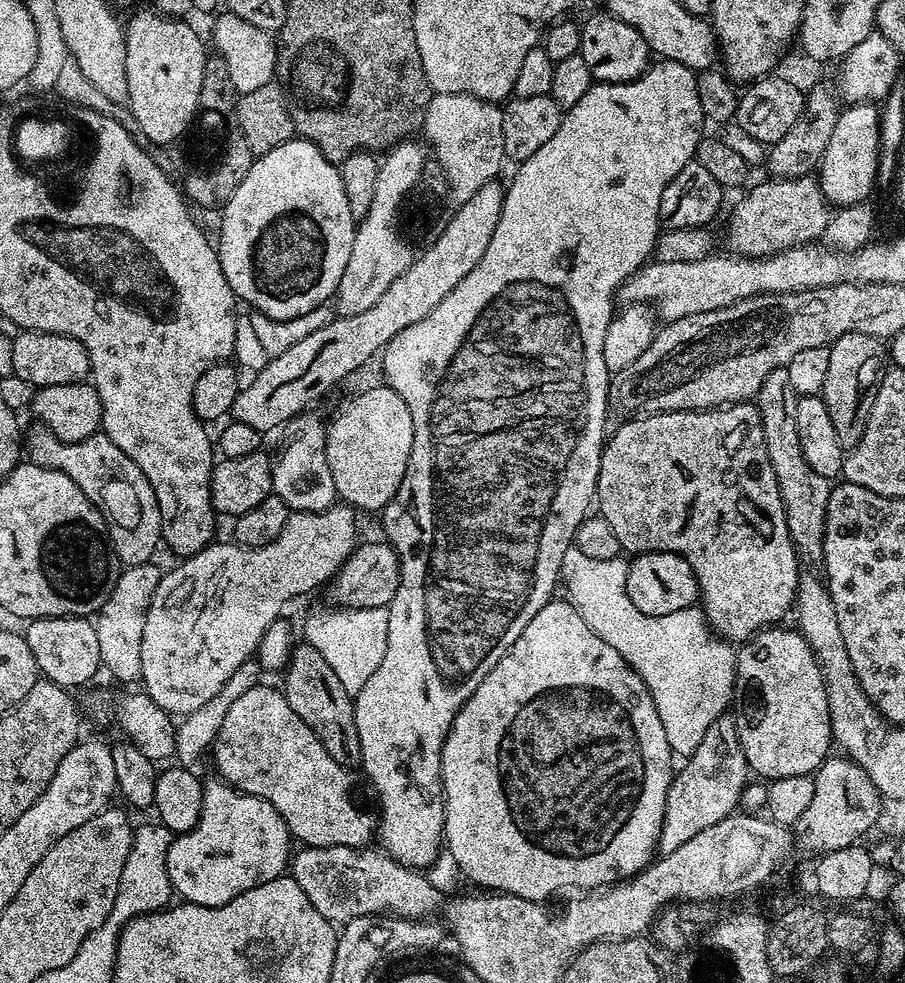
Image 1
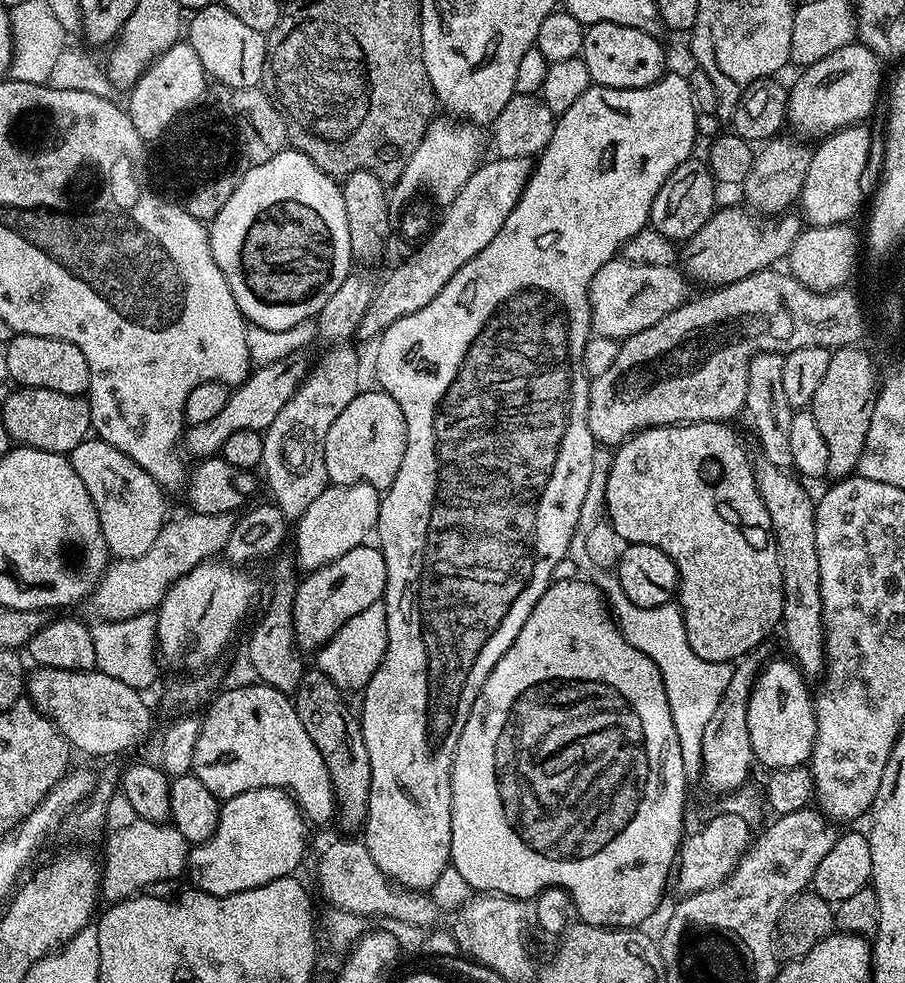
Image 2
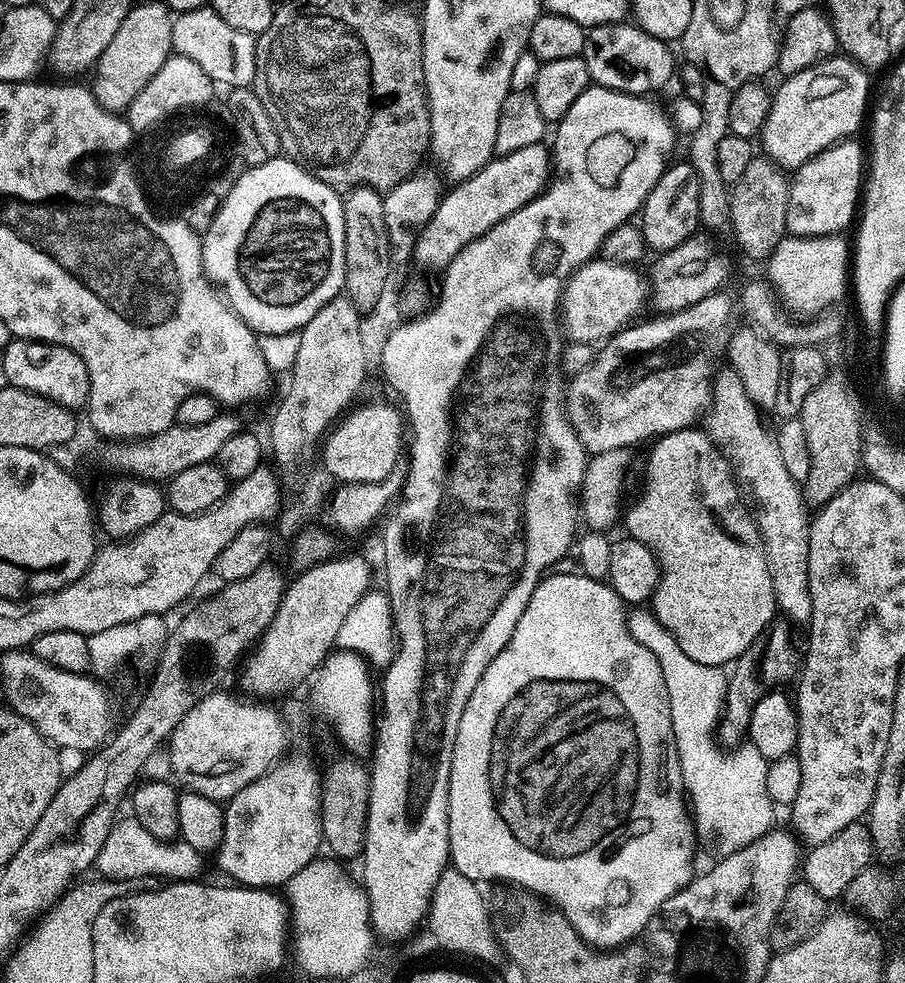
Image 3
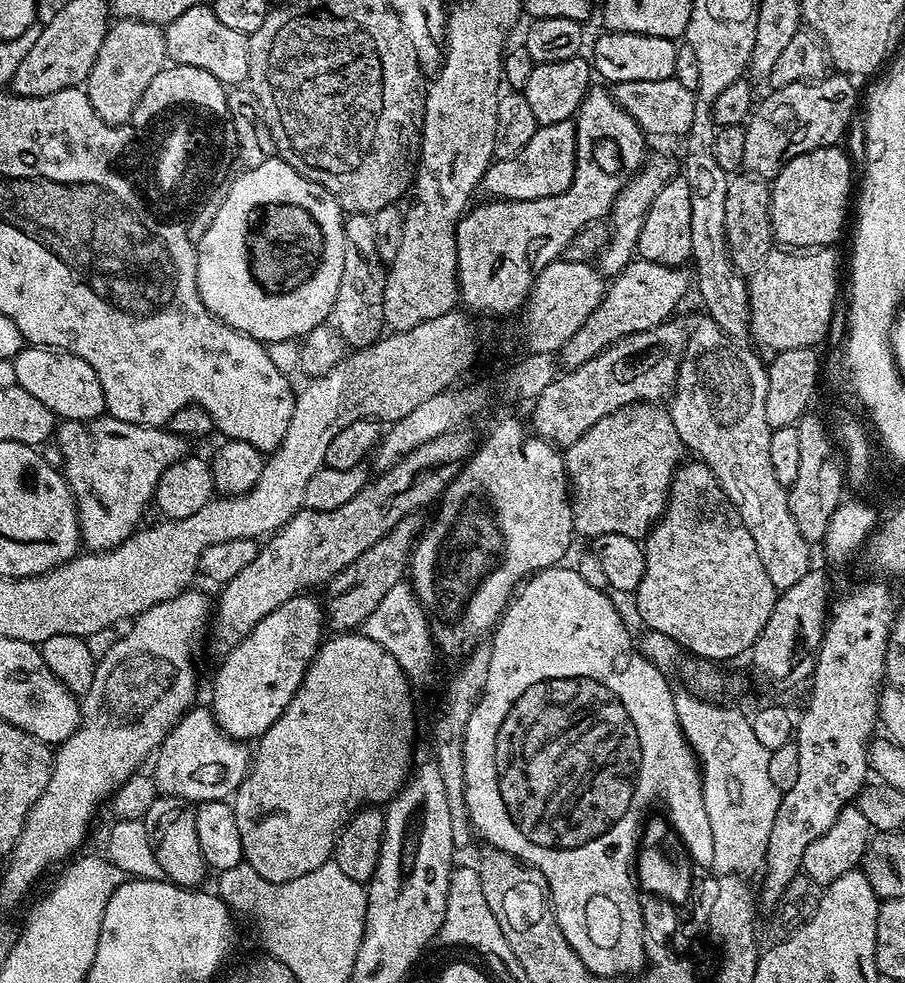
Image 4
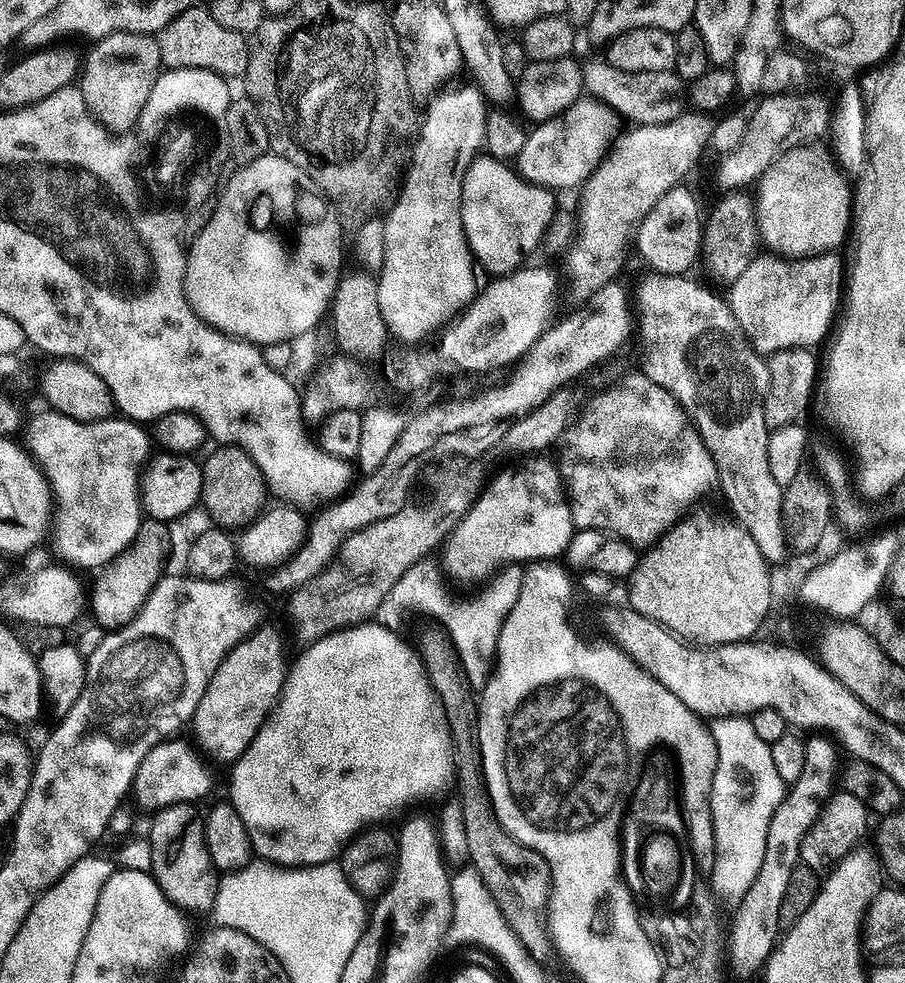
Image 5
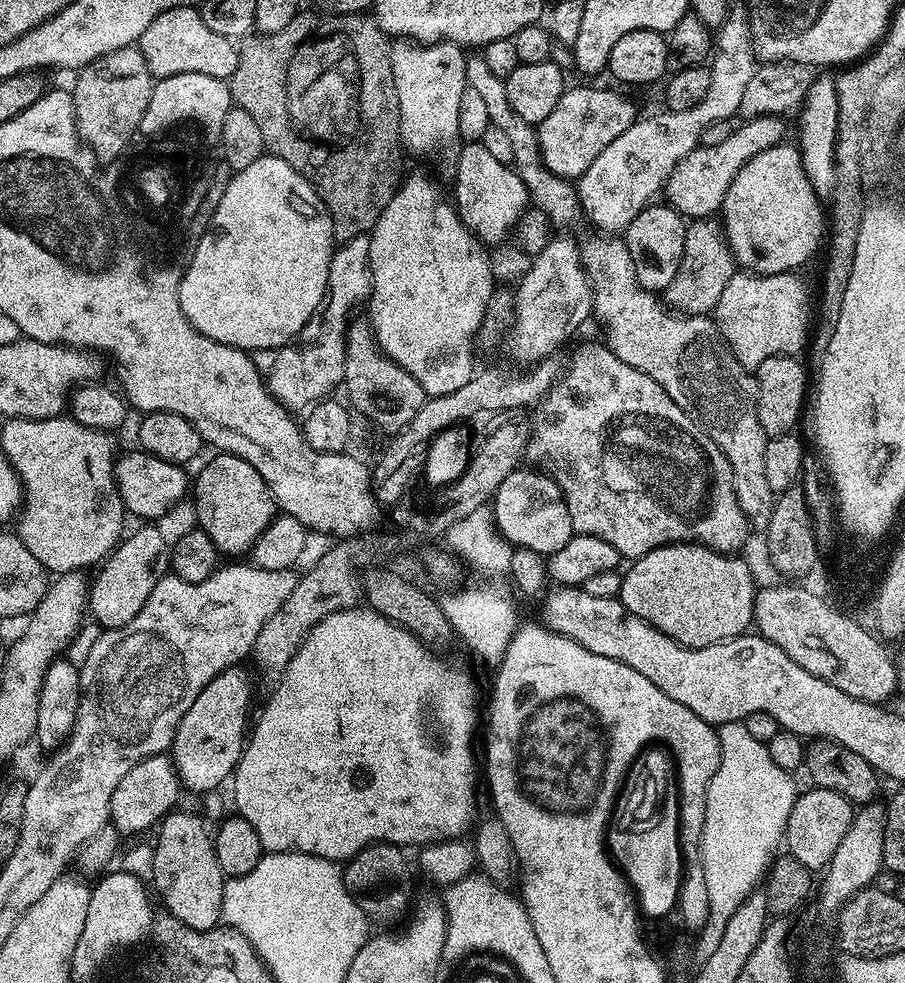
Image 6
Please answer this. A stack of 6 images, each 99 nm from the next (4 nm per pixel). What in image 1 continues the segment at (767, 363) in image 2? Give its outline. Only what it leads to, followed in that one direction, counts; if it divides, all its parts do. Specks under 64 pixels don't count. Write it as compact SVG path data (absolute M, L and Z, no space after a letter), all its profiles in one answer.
M779 368L766 374L766 382L762 382L754 403L762 418L766 454L770 454L770 466L774 466L774 474L778 478L778 490L782 494L782 506L792 545L803 559L805 556L810 563L819 565L824 559L826 506L830 502L833 485L829 477L814 471L810 462L806 462L806 454L802 454L802 442L798 442L797 399L794 386L790 386L788 369Z

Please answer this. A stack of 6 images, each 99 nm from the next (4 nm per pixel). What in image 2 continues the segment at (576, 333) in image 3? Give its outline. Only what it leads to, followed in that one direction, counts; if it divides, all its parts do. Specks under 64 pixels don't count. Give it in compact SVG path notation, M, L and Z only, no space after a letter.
M623 258L606 262L588 287L593 333L617 342L638 334L681 308L689 299L688 287L689 281L676 266L642 266Z

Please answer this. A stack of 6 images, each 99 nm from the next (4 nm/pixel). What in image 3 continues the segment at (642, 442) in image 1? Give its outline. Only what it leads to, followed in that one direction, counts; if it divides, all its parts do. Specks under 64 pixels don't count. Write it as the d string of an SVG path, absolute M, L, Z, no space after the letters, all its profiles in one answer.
M691 427L683 428L677 432L667 432L651 445L653 448L652 453L648 456L648 481L644 484L644 493L641 494L640 501L629 512L627 509L623 513L622 524L628 527L627 535L631 539L642 542L652 551L660 567L660 581L656 587L656 593L650 601L650 610L658 618L658 622L662 622L662 626L666 626L666 630L670 630L670 634L678 642L678 646L682 646L682 651L689 658L694 658L694 662L702 662L702 666L718 668L731 665L749 646L757 643L765 635L769 625L773 623L774 617L772 615L777 615L778 609L774 594L774 582L770 582L770 566L764 553L764 540L760 536L760 528L756 524L755 515L750 511L749 505L742 495L741 485L732 475L732 468L728 465L726 457L717 448L716 441L708 435L707 431L696 431L695 427Z

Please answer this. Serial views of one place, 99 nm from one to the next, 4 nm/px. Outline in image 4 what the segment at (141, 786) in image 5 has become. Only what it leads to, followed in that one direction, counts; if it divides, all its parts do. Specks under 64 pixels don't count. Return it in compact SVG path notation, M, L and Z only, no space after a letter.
M193 707L184 713L183 718L168 731L168 737L161 742L154 753L156 765L150 768L150 775L156 781L157 793L177 796L189 802L205 800L228 800L243 782L250 767L250 748L243 740L234 740L218 726L207 707Z

